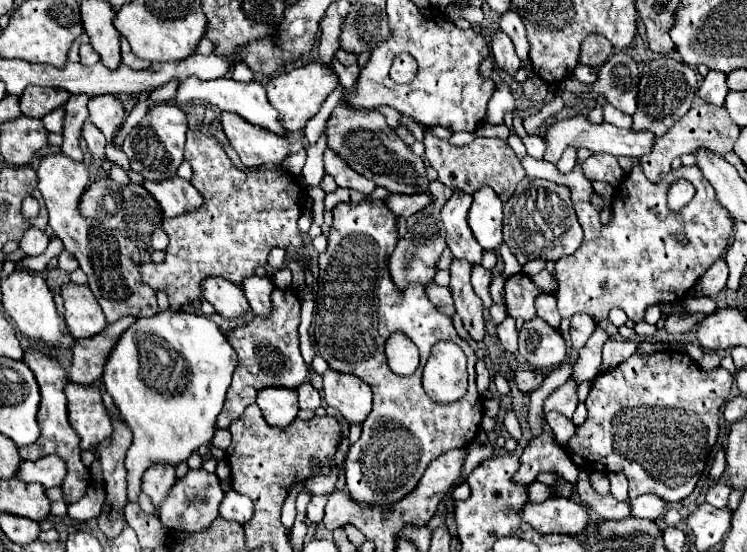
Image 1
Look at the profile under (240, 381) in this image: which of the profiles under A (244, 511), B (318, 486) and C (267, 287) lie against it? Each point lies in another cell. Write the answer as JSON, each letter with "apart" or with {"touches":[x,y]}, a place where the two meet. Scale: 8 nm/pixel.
{"A":"apart","B":"apart","C":{"touches":[271,307]}}

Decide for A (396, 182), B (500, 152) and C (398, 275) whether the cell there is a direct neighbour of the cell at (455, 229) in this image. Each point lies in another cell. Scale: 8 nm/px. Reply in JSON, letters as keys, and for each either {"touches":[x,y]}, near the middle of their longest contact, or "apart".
{"A":"apart","B":{"touches":[463,191]},"C":{"touches":[441,219]}}

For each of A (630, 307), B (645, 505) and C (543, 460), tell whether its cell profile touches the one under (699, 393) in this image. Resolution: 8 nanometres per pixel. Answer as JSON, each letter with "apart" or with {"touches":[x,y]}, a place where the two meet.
{"A":"apart","B":{"touches":[653,494]},"C":{"touches":[571,459]}}

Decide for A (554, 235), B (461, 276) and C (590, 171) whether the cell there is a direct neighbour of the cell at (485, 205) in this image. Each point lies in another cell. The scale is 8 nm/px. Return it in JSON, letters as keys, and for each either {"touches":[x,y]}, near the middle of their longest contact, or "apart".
{"A":{"touches":[501,221]},"B":"apart","C":"apart"}

